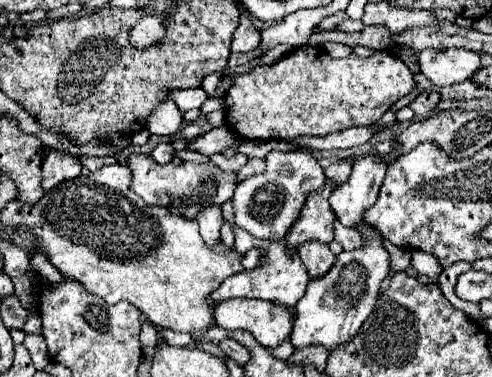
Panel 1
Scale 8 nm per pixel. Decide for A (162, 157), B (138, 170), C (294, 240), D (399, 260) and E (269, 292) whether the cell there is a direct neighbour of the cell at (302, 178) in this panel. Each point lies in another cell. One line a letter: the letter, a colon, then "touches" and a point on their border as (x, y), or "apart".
A: apart
B: touches (234, 191)
C: touches (302, 206)
D: apart
E: touches (252, 234)

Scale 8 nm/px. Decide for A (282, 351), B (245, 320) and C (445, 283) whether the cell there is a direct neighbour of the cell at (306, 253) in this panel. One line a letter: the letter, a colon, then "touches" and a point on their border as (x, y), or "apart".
A: apart
B: apart
C: apart

